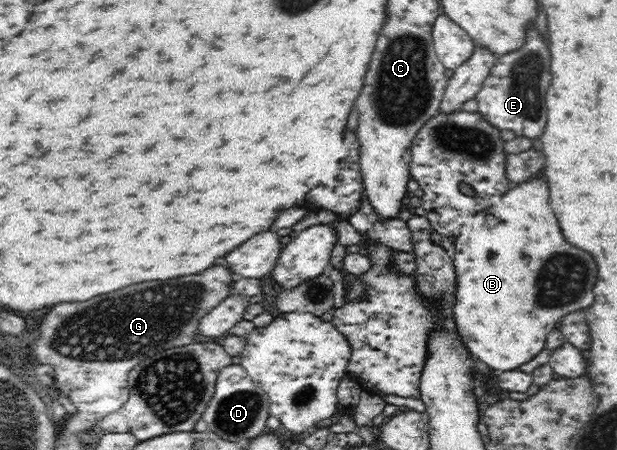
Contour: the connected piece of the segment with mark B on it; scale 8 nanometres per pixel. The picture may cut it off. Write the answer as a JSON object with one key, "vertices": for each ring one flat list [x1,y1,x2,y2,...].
{"vertices":[[532,178,529,181,515,184,500,198,490,198,490,203,491,208,488,208,488,215,496,216,498,224,494,228,490,228,490,230,470,230,464,224,460,236,456,238,456,252,454,252,454,257,452,257,454,271,456,271,456,290,454,291,456,296,454,296,453,302,452,324,458,333,460,342,464,342,463,346,465,349,480,358,496,374,498,372,520,369,523,364,532,360,545,349,548,332,556,328,556,322,560,322,562,316,566,316,568,312,574,312,574,310,588,308,594,302,594,294,590,294,590,292,592,292,592,288,596,284,596,262,592,262,590,254,584,254,584,252,572,248,564,240,564,236,560,232,560,226,556,222,556,216,552,212,552,206,550,206,546,182]]}

